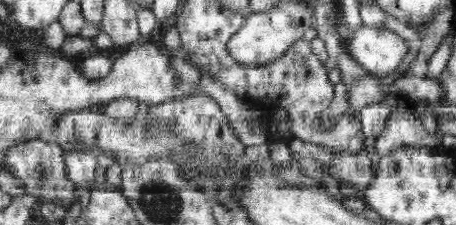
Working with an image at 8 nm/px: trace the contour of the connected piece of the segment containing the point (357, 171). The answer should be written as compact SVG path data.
M359 150L357 154L345 154L344 152L333 152L334 163L330 174L338 180L348 182L347 186L355 190L369 188L371 181L376 177L373 173L373 161L367 157L367 152Z

